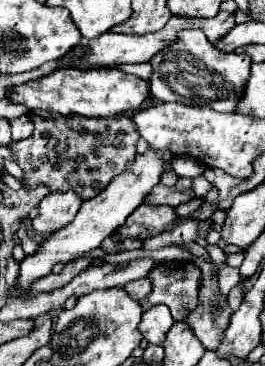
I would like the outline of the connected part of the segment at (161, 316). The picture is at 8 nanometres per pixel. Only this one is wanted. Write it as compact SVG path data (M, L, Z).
M157 305L157 307L151 307L143 313L143 319L139 323L139 331L143 333L143 337L149 343L163 345L165 335L173 323L175 323L175 319L171 317L169 309L165 305Z

